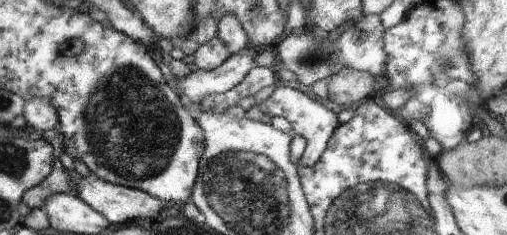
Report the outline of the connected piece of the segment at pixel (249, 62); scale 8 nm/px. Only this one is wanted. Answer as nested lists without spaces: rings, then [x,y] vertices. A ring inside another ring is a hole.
[[[248,46],[245,47],[243,51],[229,56],[229,59],[227,59],[223,65],[217,67],[217,69],[203,71],[202,69],[192,68],[192,72],[189,73],[188,76],[177,79],[177,89],[181,91],[181,99],[184,100],[185,103],[190,102],[193,103],[193,105],[199,106],[199,103],[201,103],[207,95],[222,94],[229,91],[232,87],[241,83],[253,67],[257,67],[257,63],[255,62],[257,52],[261,52],[261,50],[256,50],[256,48]]]

